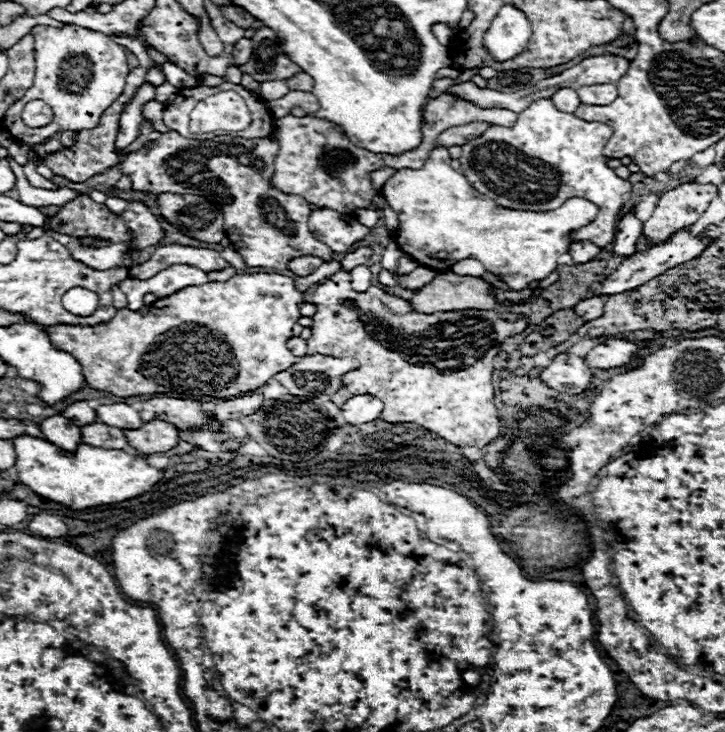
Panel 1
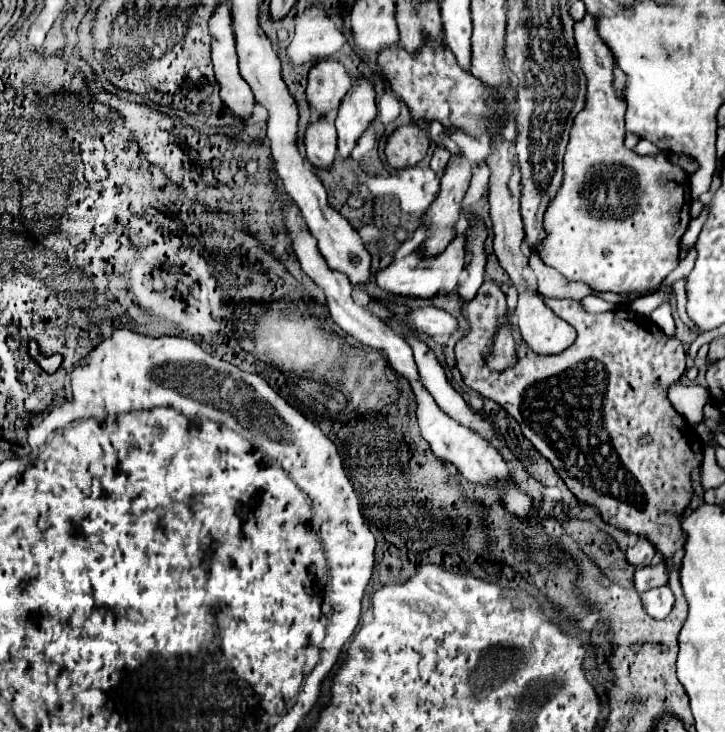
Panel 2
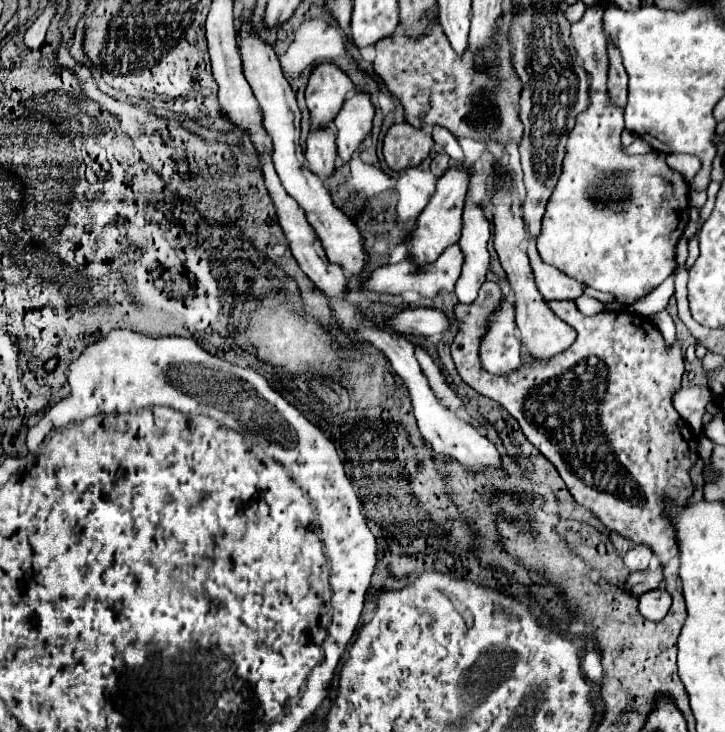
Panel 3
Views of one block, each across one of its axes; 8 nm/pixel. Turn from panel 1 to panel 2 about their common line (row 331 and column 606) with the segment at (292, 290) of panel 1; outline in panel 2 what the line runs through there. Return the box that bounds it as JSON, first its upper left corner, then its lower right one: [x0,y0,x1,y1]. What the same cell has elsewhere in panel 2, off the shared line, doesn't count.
[538,12,690,294]

